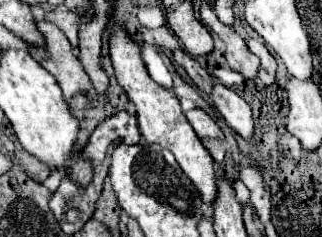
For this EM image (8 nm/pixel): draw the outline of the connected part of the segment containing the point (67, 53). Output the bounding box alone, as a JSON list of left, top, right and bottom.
[27,21,95,101]

